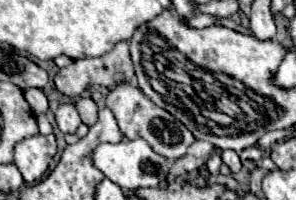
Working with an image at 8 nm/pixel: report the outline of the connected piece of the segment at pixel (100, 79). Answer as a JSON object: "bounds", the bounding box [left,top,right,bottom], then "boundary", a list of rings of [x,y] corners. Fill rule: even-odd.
{"bounds":[54,41,134,99],"boundary":[[[122,41],[108,55],[76,59],[72,65],[56,73],[54,83],[64,95],[72,99],[82,95],[92,85],[112,89],[120,83],[128,83],[132,77],[134,65],[130,59],[130,47]]]}

